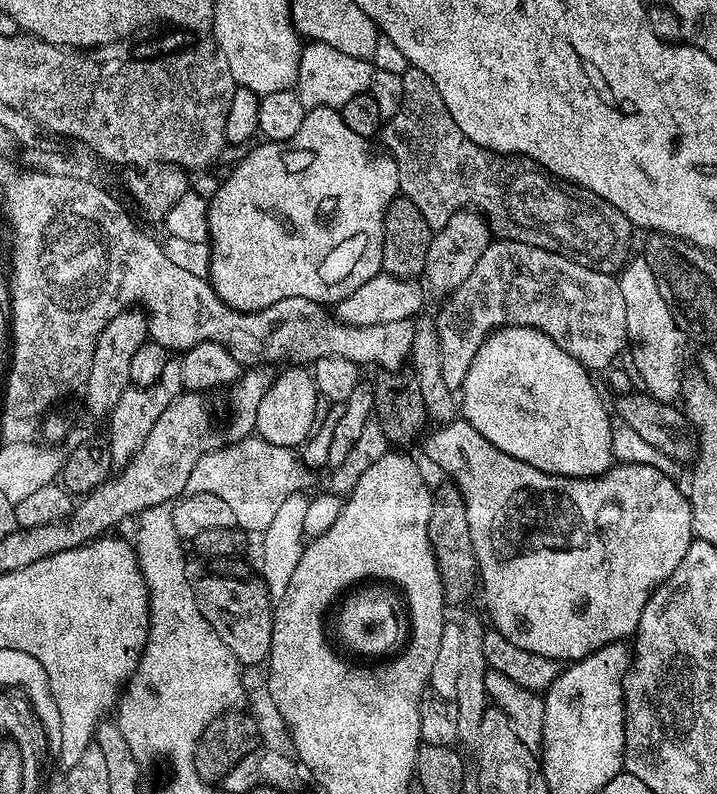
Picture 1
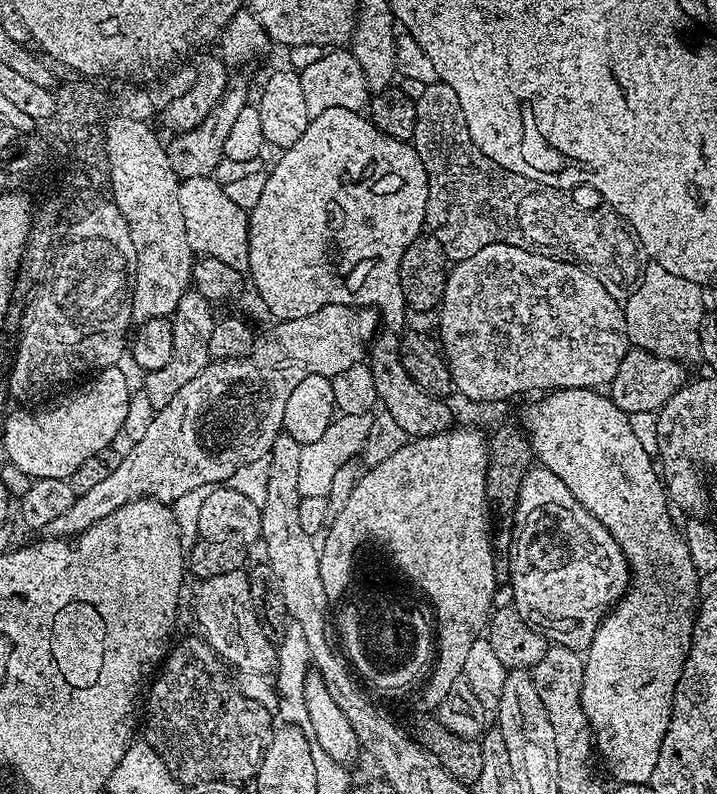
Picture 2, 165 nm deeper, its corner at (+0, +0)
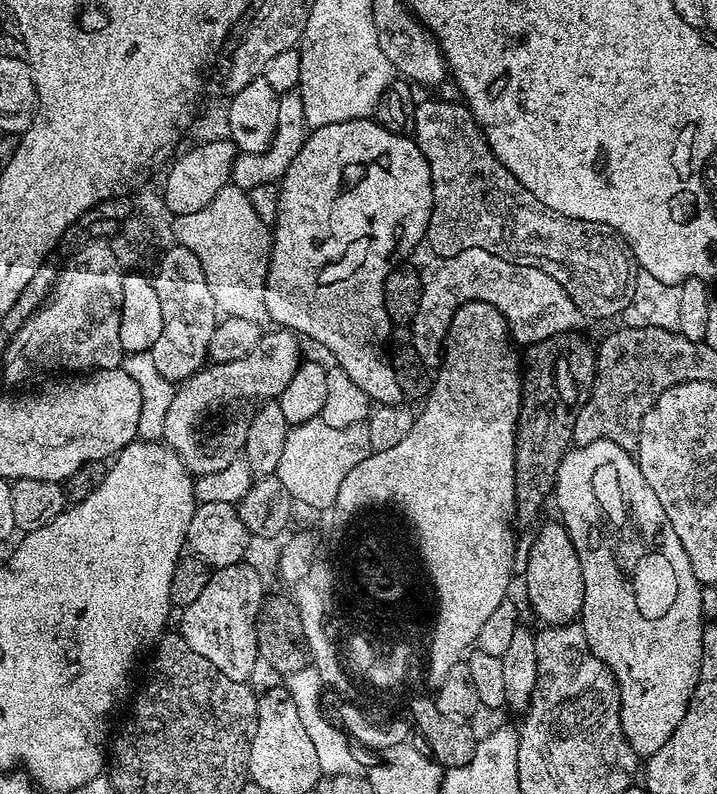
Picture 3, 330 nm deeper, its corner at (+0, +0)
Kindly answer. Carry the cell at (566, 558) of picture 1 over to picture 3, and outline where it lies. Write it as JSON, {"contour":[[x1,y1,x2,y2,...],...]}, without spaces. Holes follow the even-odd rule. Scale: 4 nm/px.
{"contour":[[563,523,539,525,540,533,535,533,533,549,529,560,524,565,522,583,528,587,528,600,536,611,536,616,545,625,571,624,580,615,584,583,582,582,582,566,574,546,570,542,570,534]]}

